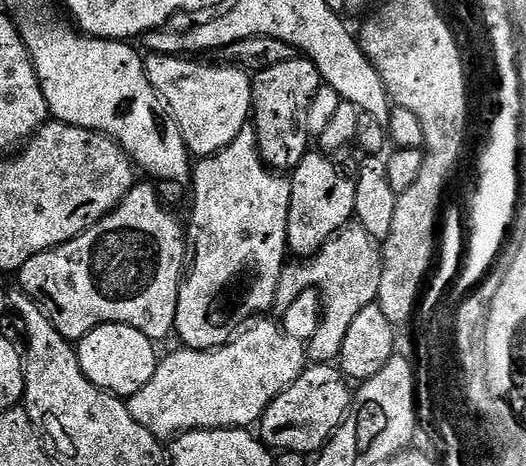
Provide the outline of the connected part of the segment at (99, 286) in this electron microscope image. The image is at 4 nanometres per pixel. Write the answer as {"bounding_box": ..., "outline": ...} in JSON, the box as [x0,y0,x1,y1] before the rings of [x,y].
{"bounding_box":[18,182,186,341],"outline":[[[137,182],[136,186],[130,189],[130,193],[126,193],[126,197],[114,210],[108,212],[107,215],[101,217],[92,227],[88,227],[78,237],[74,237],[70,241],[66,241],[61,247],[50,249],[46,253],[38,253],[38,257],[30,257],[30,261],[26,261],[26,265],[22,265],[18,272],[19,290],[25,291],[42,309],[42,313],[46,313],[48,320],[54,325],[54,329],[58,329],[58,333],[62,333],[62,337],[66,337],[69,341],[79,341],[84,338],[86,333],[90,333],[98,325],[106,325],[107,323],[121,323],[122,325],[130,325],[134,329],[138,329],[147,339],[153,341],[161,341],[169,334],[170,336],[176,330],[176,314],[178,313],[178,293],[180,285],[184,281],[186,274],[186,227],[179,223],[166,208],[160,204],[160,199],[156,196],[156,191],[151,187],[151,182]]]}

